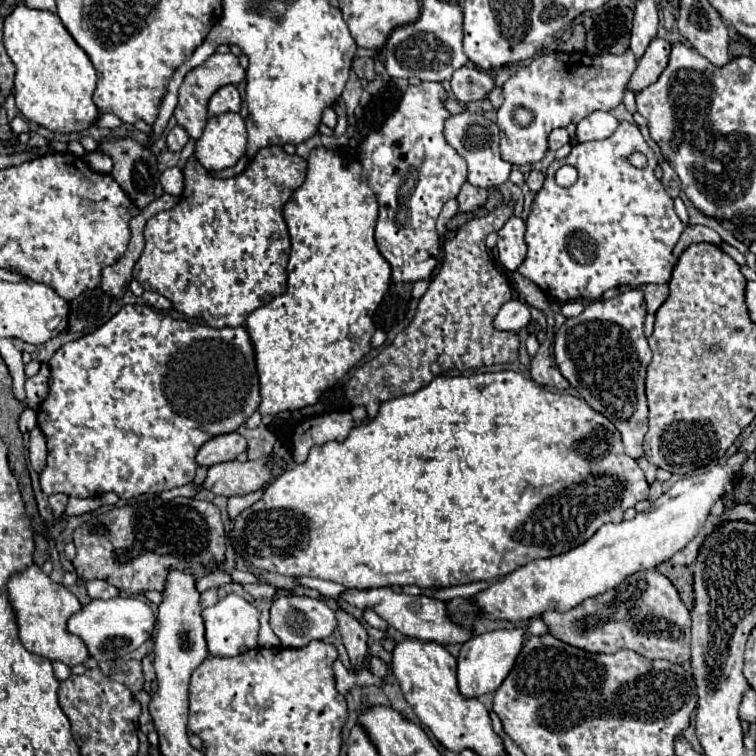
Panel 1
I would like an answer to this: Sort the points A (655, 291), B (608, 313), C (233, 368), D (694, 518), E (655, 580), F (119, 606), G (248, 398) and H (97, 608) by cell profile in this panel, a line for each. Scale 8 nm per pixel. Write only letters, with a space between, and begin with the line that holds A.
A
B
C G
D
E
F H

